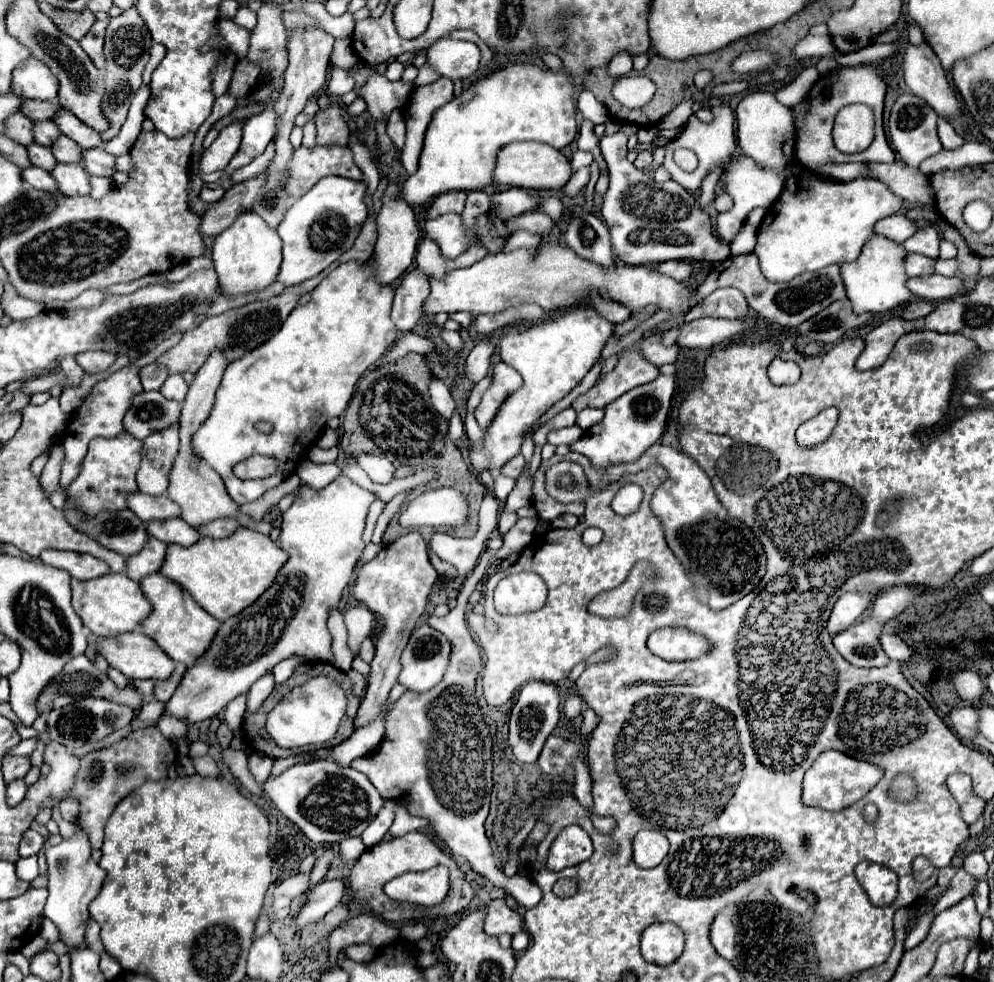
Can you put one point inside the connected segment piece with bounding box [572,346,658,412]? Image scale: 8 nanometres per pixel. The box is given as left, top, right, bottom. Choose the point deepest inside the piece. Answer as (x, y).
(632, 370)

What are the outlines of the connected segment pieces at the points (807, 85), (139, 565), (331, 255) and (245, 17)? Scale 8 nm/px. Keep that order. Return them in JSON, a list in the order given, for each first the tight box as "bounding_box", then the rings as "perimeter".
[{"bounding_box":[776,66,820,108],"perimeter":[[[814,66],[804,68],[794,82],[790,82],[788,86],[784,86],[784,88],[780,88],[780,90],[776,92],[776,98],[778,98],[784,106],[792,108],[794,104],[798,104],[798,102],[802,102],[802,100],[808,98],[810,90],[812,90],[812,86],[816,84],[818,78],[820,78],[820,74],[818,74],[818,70],[816,70]]]},{"bounding_box":[126,538,166,580],"perimeter":[[[150,538],[148,546],[144,546],[140,554],[126,558],[126,576],[132,580],[140,580],[148,574],[158,572],[158,568],[164,562],[164,556],[166,556],[166,544],[156,538]]]},{"bounding_box":[278,176,368,286],"perimeter":[[[324,176],[302,198],[294,200],[282,224],[278,226],[278,236],[282,240],[282,256],[284,256],[278,280],[284,282],[284,286],[302,284],[304,280],[314,278],[352,248],[368,216],[364,204],[364,192],[366,184],[360,180]]]},{"bounding_box":[234,6,256,30],"perimeter":[[[246,6],[238,10],[238,14],[234,16],[234,22],[240,26],[240,28],[246,28],[246,30],[254,30],[256,26],[256,14],[250,12]]]}]

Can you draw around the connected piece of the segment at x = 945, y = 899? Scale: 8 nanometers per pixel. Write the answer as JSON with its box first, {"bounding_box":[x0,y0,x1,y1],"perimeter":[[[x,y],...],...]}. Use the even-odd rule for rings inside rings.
{"bounding_box":[934,870,976,914],"perimeter":[[[958,870],[958,874],[950,882],[950,888],[936,902],[936,906],[934,906],[936,914],[940,914],[942,910],[948,910],[948,908],[956,906],[960,900],[964,900],[972,892],[974,884],[976,884],[976,878],[974,876],[970,876],[966,870]]]}

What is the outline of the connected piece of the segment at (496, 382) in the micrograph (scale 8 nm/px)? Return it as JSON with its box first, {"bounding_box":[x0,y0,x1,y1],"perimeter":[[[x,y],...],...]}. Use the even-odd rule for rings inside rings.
{"bounding_box":[474,362,522,428],"perimeter":[[[504,362],[494,364],[490,378],[492,378],[492,382],[490,382],[488,390],[482,394],[482,400],[480,400],[478,408],[474,410],[476,422],[482,428],[486,428],[490,424],[490,420],[494,418],[494,414],[496,414],[498,406],[502,404],[502,400],[522,384],[520,374]]]}

